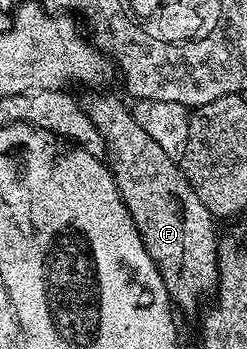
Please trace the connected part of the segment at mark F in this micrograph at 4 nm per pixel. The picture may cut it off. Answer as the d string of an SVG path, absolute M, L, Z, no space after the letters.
M87 92L82 95L81 105L83 111L89 116L89 120L93 120L93 124L101 132L103 137L103 145L105 147L105 158L109 163L111 175L115 177L117 188L121 192L121 200L125 204L125 208L129 212L129 216L133 220L133 224L137 228L137 232L141 236L141 240L145 244L145 252L149 252L149 256L153 260L153 264L157 268L157 272L161 276L161 280L167 289L167 295L172 300L176 307L179 306L183 310L195 310L199 305L202 307L214 295L215 291L219 288L219 243L221 241L220 235L215 235L215 225L217 219L215 215L209 212L209 208L205 208L205 204L201 204L201 196L197 196L197 192L193 192L193 188L189 184L189 180L183 175L183 167L174 158L170 158L167 153L158 146L157 143L150 138L141 128L141 124L137 124L137 120L133 120L131 115L131 106L128 103L123 103L121 99L114 98L111 94L95 94L99 92Z

